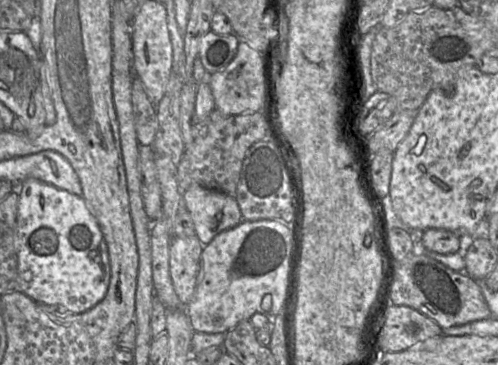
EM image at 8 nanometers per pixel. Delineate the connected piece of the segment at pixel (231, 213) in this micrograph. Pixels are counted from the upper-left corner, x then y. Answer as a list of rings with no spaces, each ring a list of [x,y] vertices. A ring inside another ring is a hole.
[[[192,185],[183,192],[183,198],[196,236],[203,246],[207,246],[219,233],[243,221],[235,196]]]

